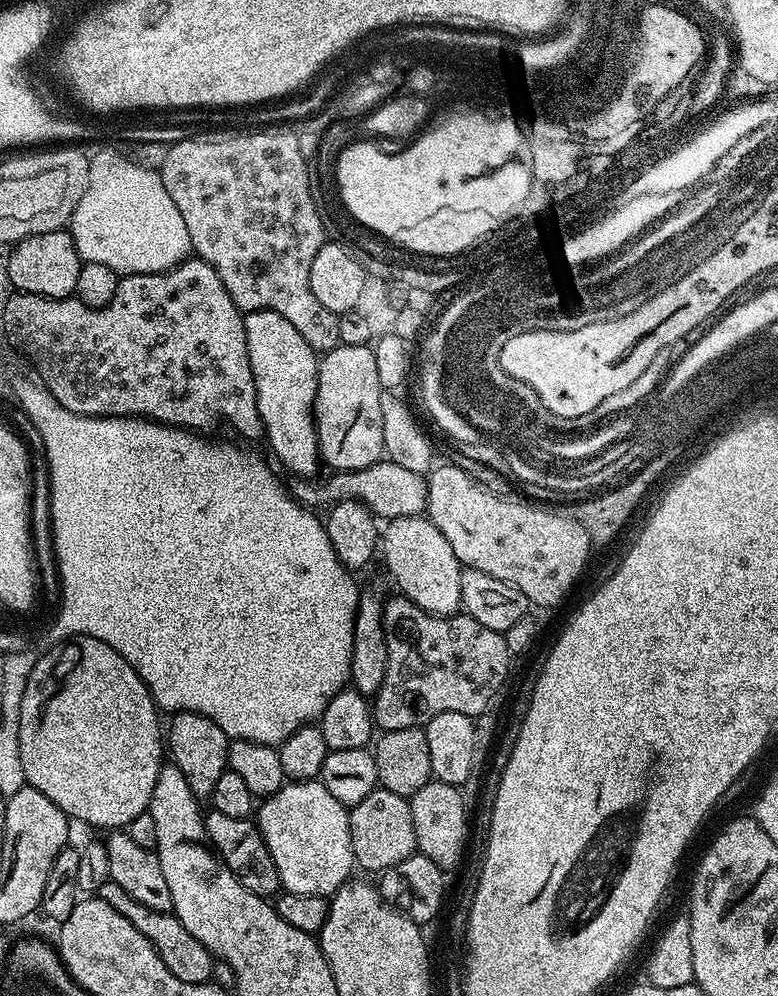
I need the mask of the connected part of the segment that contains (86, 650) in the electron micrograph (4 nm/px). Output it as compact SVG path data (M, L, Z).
M89 636L79 637L78 644L80 653L76 656L76 665L65 674L60 689L49 700L48 676L56 672L55 654L41 655L28 675L20 703L24 779L27 787L46 794L46 798L73 821L81 820L92 828L103 830L124 830L138 814L148 811L154 782L158 782L158 774L166 763L166 736L162 731L162 720L160 724L161 713L134 666L130 666L114 646L106 646L106 642Z

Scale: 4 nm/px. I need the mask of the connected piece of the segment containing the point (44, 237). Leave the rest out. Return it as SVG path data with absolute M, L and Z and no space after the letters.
M71 231L34 234L16 242L12 250L8 256L8 280L15 291L55 300L69 299L75 293L82 261L72 241Z

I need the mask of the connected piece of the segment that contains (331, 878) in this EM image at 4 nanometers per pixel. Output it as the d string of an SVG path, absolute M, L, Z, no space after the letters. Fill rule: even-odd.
M319 779L286 782L273 796L263 797L261 804L264 805L258 808L258 827L270 850L270 858L274 858L274 866L278 866L278 878L283 891L331 898L342 885L349 883L354 869L349 809L338 802L338 798L334 798L334 794L330 794L330 790L326 790Z

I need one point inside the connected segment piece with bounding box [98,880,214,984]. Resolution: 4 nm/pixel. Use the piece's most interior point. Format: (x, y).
(185, 957)

